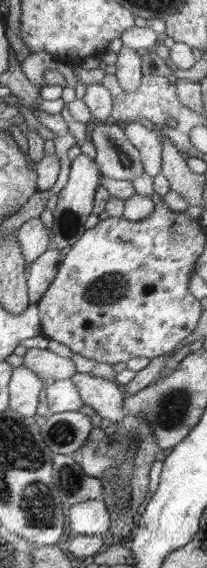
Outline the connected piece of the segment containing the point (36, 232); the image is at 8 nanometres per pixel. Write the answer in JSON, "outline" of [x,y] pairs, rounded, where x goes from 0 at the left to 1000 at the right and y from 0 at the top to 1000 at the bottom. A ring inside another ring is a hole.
{"outline":[[[169,384],[135,393],[126,398],[101,400],[87,407],[97,428],[121,438],[121,451],[135,461],[155,465],[184,460],[203,449],[213,449],[251,431],[256,415],[242,414],[242,403],[232,396],[193,384]]]}

